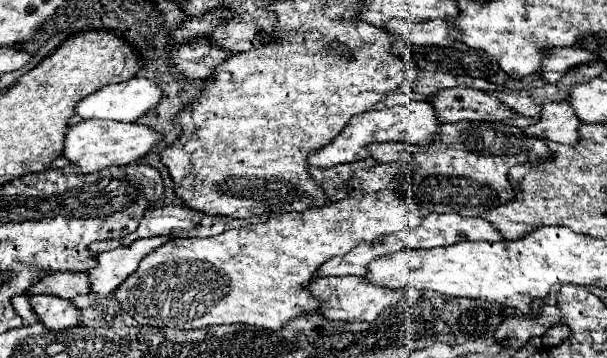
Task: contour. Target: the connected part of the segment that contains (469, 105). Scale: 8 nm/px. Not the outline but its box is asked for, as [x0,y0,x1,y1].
[430,87,534,129]

